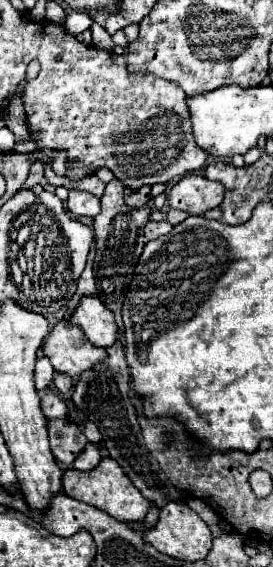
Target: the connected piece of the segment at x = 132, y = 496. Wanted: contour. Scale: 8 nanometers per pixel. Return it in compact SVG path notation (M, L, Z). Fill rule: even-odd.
M103 456L99 460L99 464L93 470L89 470L89 472L67 468L63 472L63 490L65 490L67 496L77 498L77 500L81 500L85 504L97 506L99 510L111 514L113 518L117 518L121 522L143 520L147 510L151 508L151 502L147 502L143 498L143 494L135 488L131 478L127 478L127 474L123 474L123 468L109 456Z

